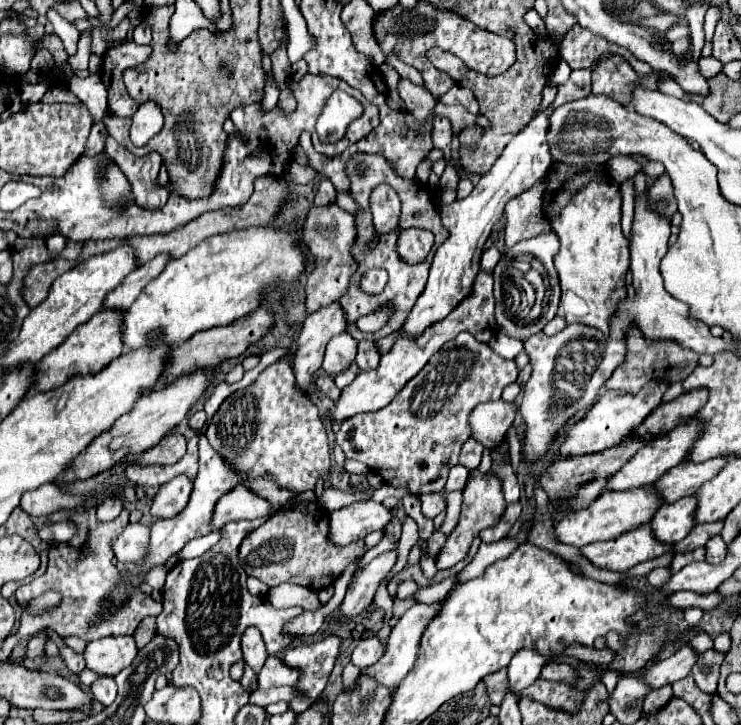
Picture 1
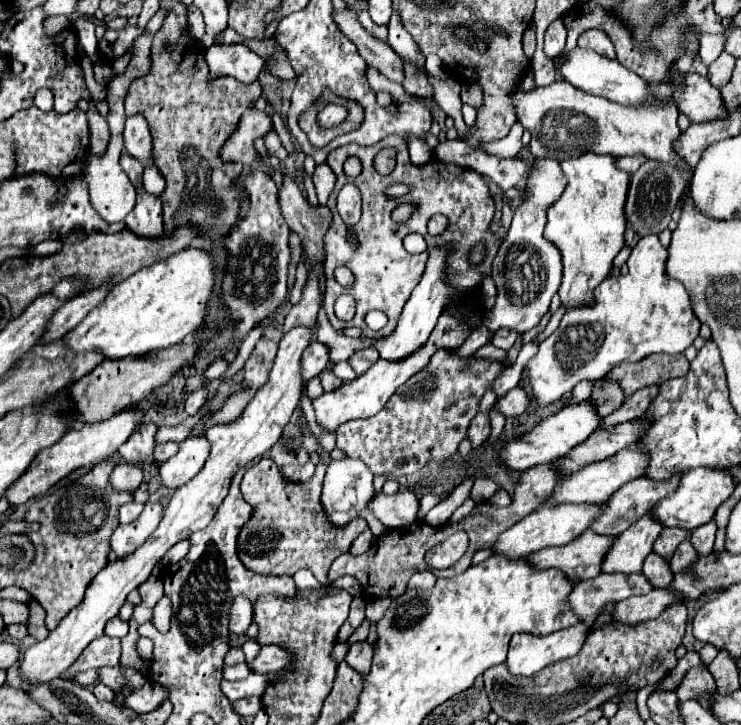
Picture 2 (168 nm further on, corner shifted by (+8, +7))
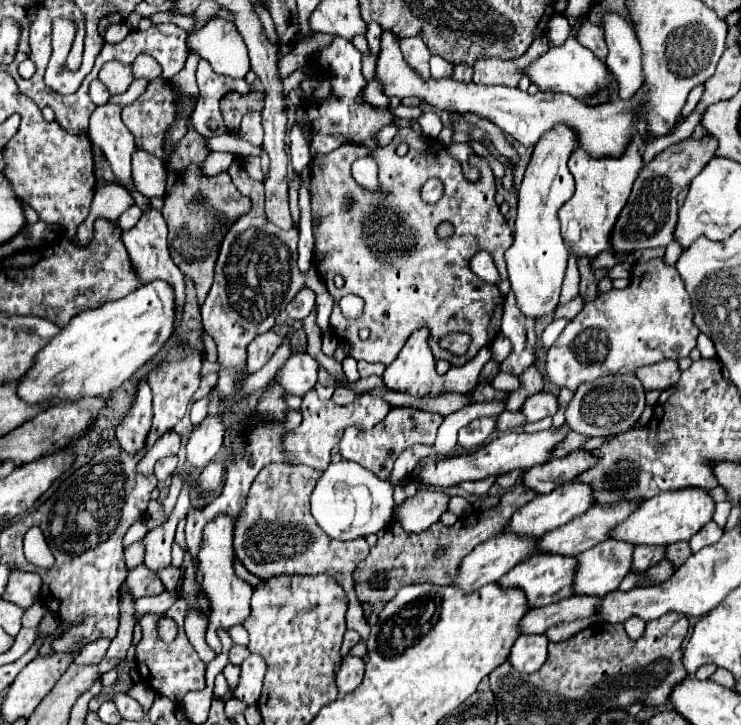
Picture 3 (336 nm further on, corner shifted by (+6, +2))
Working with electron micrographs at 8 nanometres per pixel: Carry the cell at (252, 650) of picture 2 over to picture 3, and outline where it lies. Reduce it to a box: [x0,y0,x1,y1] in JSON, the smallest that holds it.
[227,626,249,646]

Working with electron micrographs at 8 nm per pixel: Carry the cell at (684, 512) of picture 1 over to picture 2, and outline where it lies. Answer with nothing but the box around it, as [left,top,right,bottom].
[603,517,663,573]

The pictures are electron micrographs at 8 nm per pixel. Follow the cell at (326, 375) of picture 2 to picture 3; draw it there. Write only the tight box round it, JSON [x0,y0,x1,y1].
[331,388,359,406]

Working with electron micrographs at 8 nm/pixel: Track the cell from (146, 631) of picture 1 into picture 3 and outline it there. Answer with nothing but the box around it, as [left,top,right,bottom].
[127,564,165,598]

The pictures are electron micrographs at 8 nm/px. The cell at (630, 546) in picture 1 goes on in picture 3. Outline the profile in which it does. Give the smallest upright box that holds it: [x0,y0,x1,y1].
[501,554,573,608]

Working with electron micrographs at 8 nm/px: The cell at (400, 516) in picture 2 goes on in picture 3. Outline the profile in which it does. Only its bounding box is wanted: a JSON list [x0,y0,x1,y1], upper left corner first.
[395,490,449,532]

